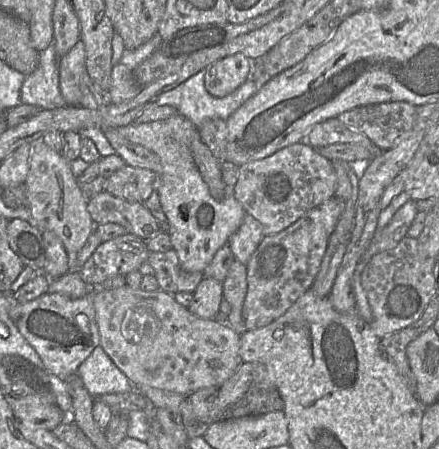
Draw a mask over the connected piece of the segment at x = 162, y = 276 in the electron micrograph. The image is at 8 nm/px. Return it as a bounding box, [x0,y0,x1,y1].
[147,248,204,295]

